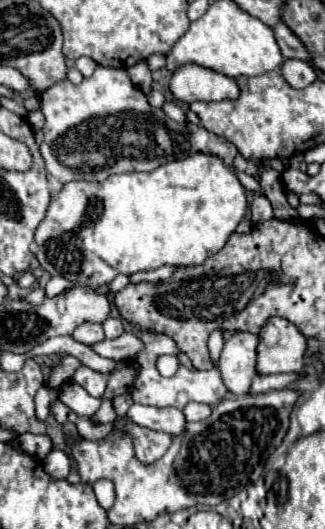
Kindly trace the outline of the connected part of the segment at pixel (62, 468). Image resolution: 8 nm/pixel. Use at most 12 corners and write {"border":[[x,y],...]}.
{"border":[[52,450],[44,468],[52,478],[66,478],[72,460],[64,450]]}

